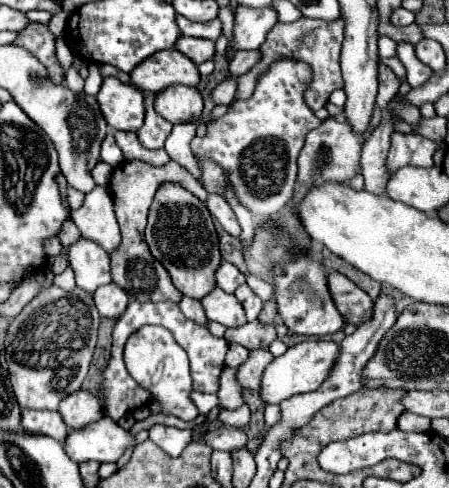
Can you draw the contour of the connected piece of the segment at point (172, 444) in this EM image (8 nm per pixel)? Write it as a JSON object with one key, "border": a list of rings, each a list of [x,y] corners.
{"border":[[[151,425],[149,427],[149,439],[161,447],[171,457],[179,457],[185,445],[189,445],[193,431],[191,429],[175,429],[167,425]]]}

